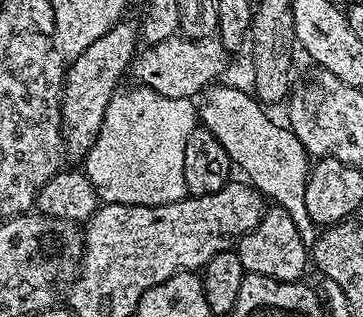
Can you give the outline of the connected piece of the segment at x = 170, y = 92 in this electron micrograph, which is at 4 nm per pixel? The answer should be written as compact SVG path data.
M173 37L166 41L147 44L133 59L130 75L133 75L136 78L133 80L139 81L143 86L154 89L154 93L162 93L162 97L192 99L212 87L214 81L223 76L224 68L229 62L229 52L225 51L219 38Z

